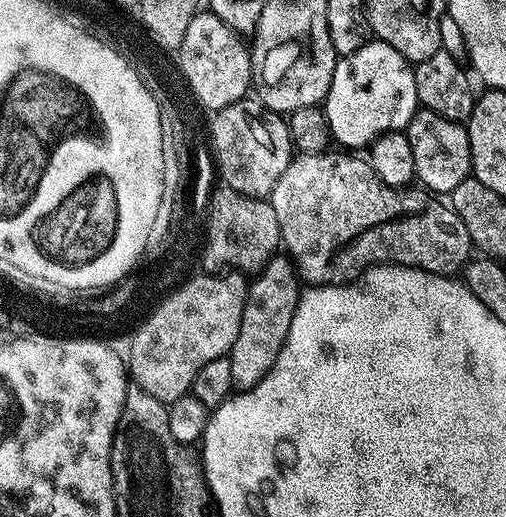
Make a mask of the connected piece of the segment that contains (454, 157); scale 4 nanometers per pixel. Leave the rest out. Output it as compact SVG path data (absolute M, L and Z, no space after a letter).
M420 108L412 116L405 133L413 148L415 178L423 181L420 183L428 191L439 196L450 195L451 190L472 173L469 136L464 123L445 120L445 116L437 116L437 112Z

